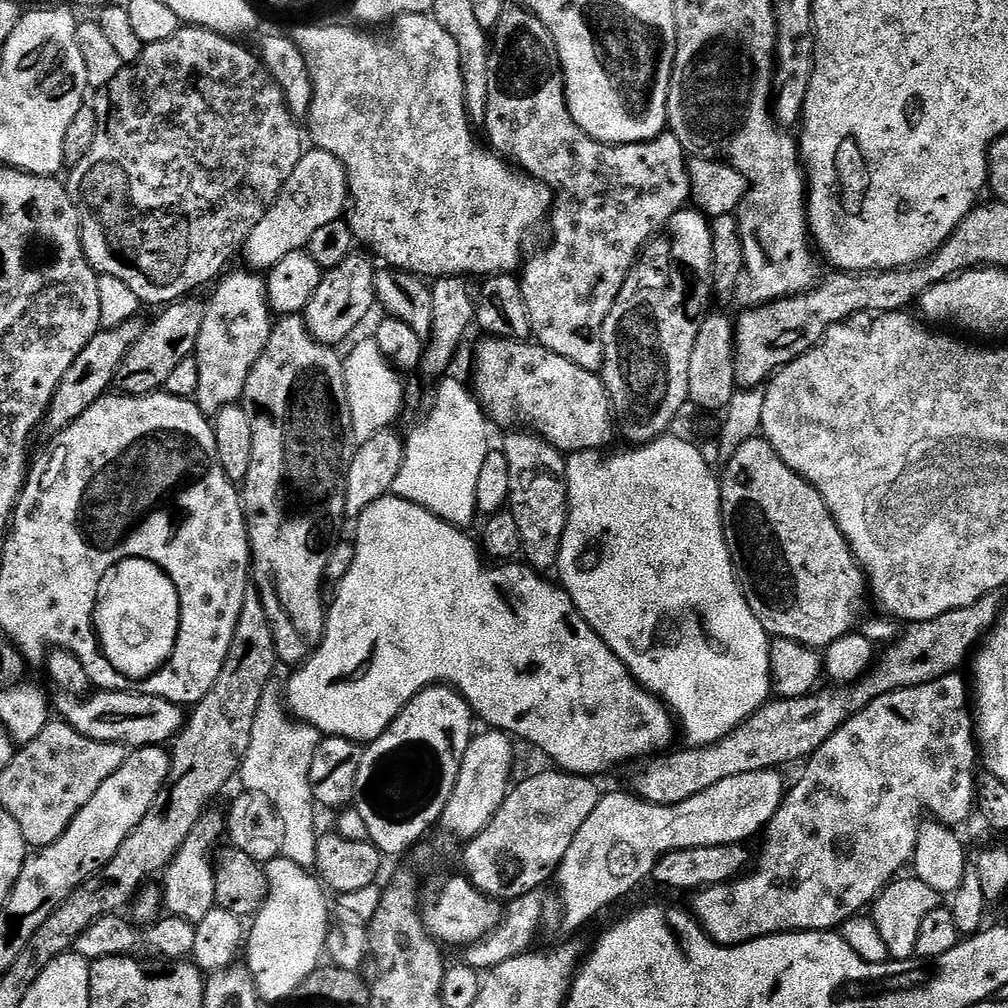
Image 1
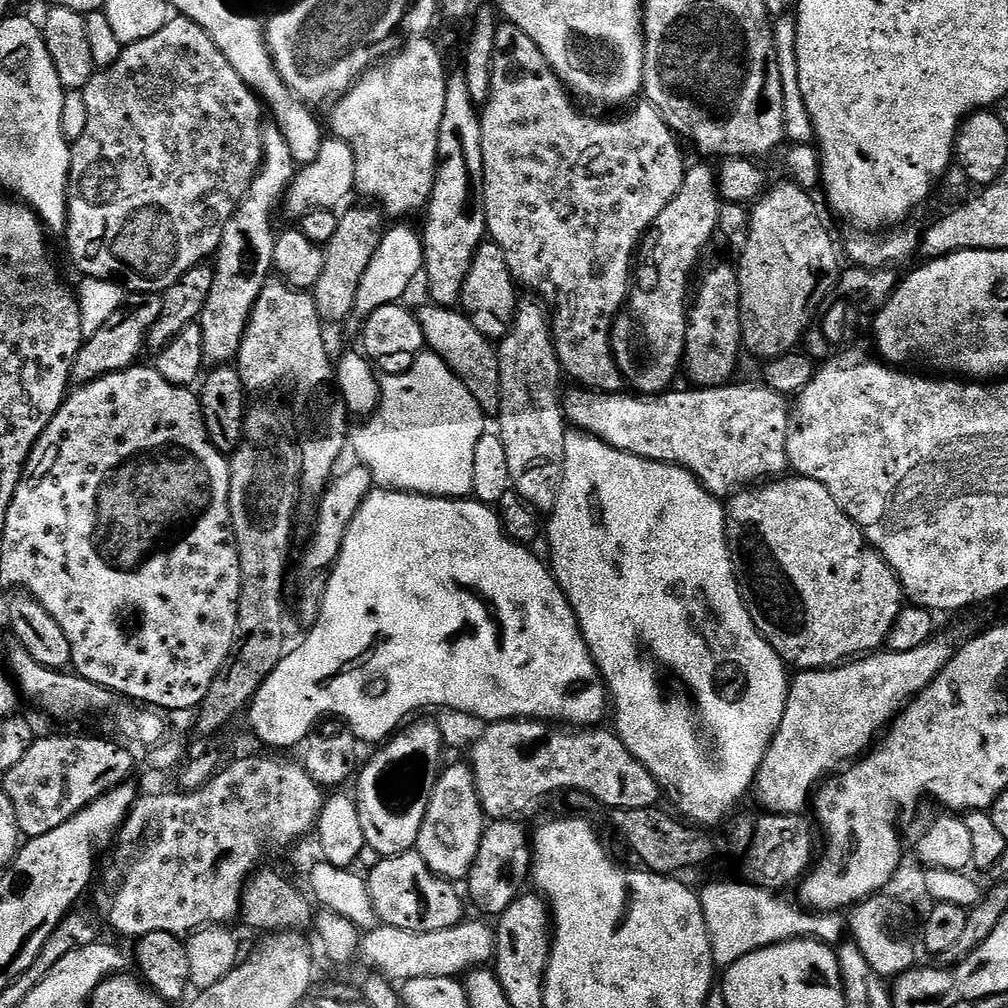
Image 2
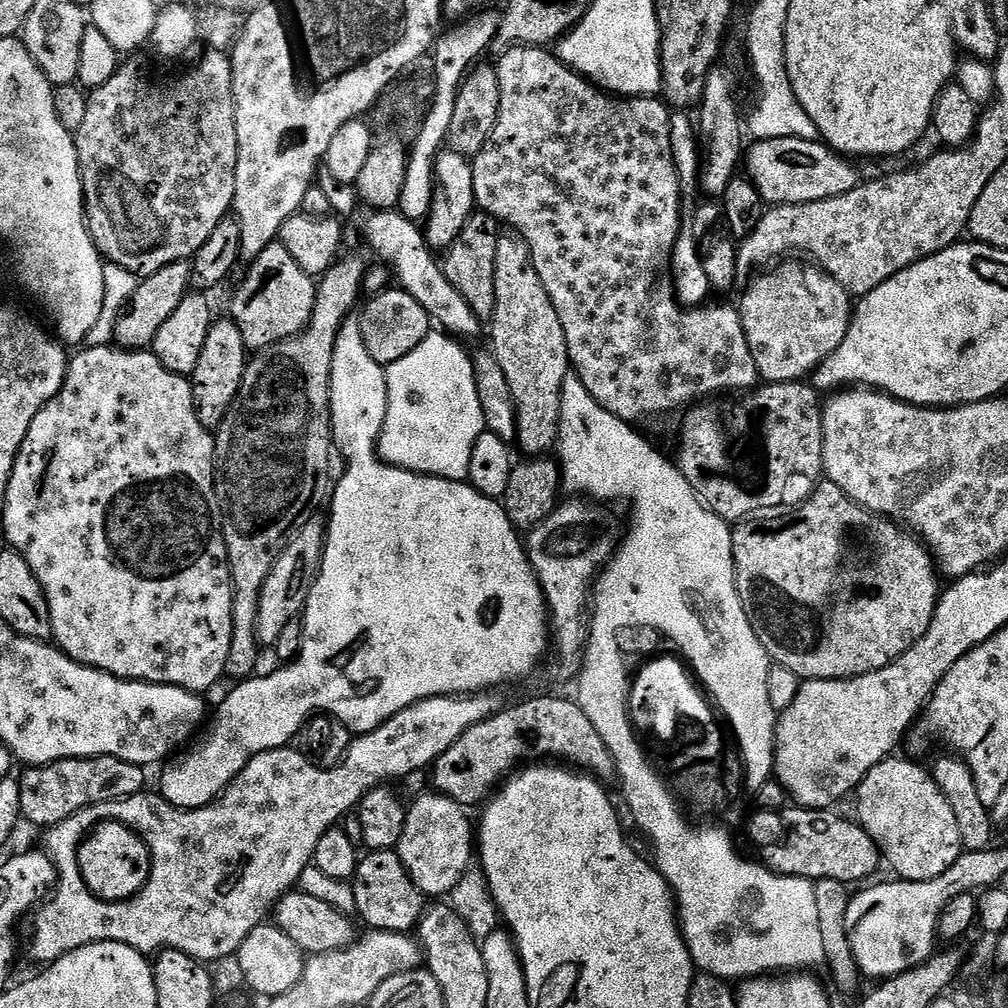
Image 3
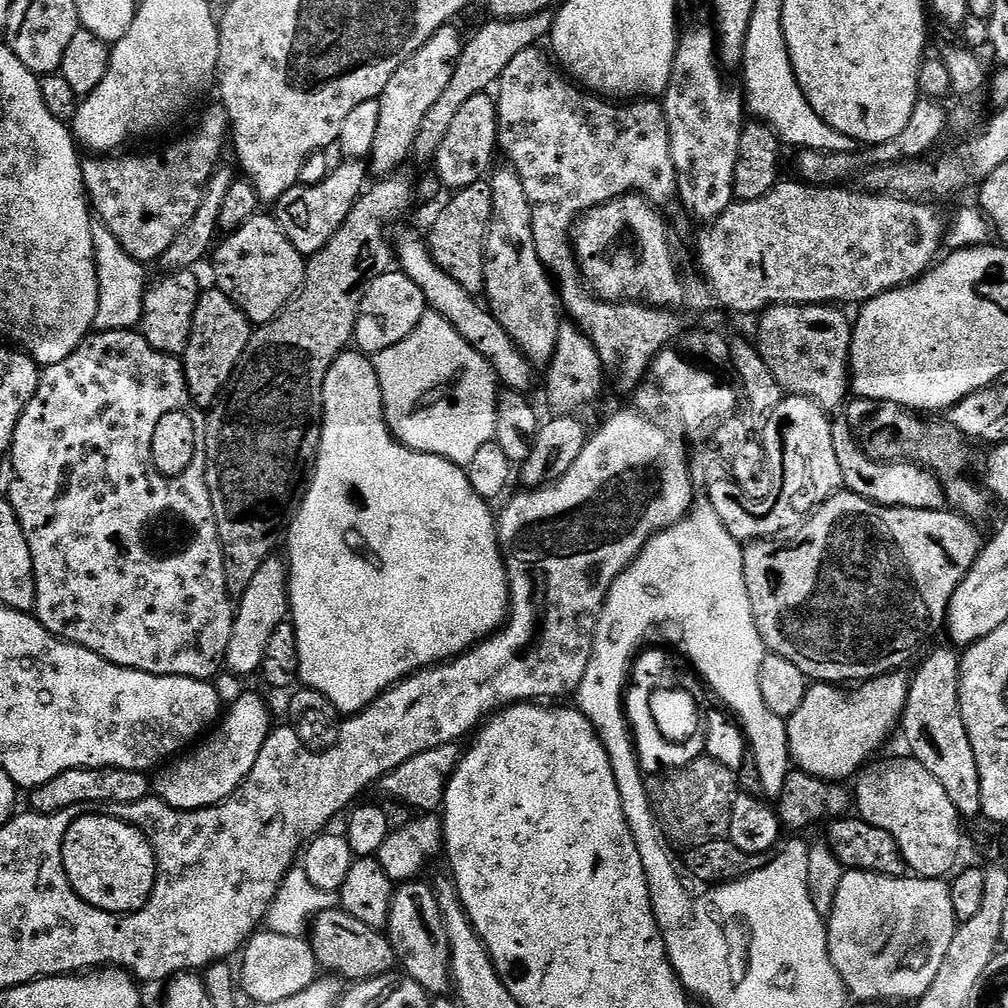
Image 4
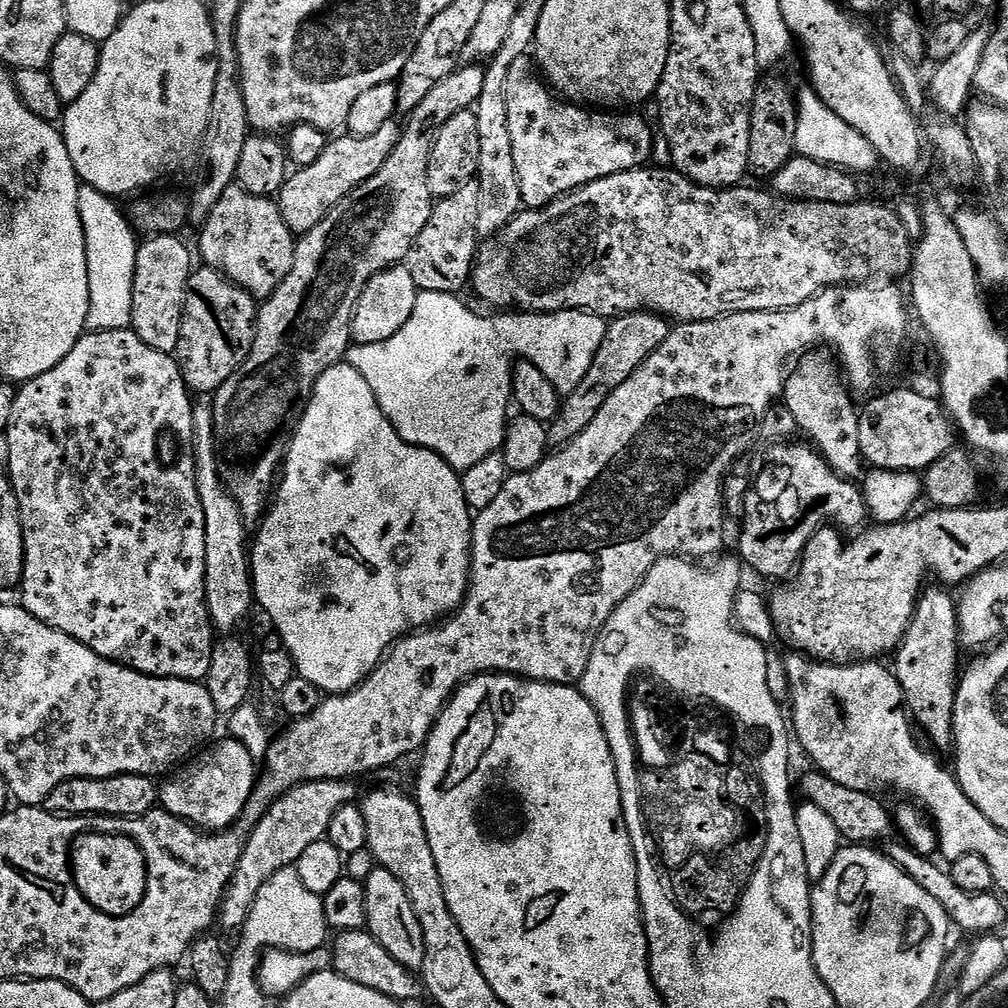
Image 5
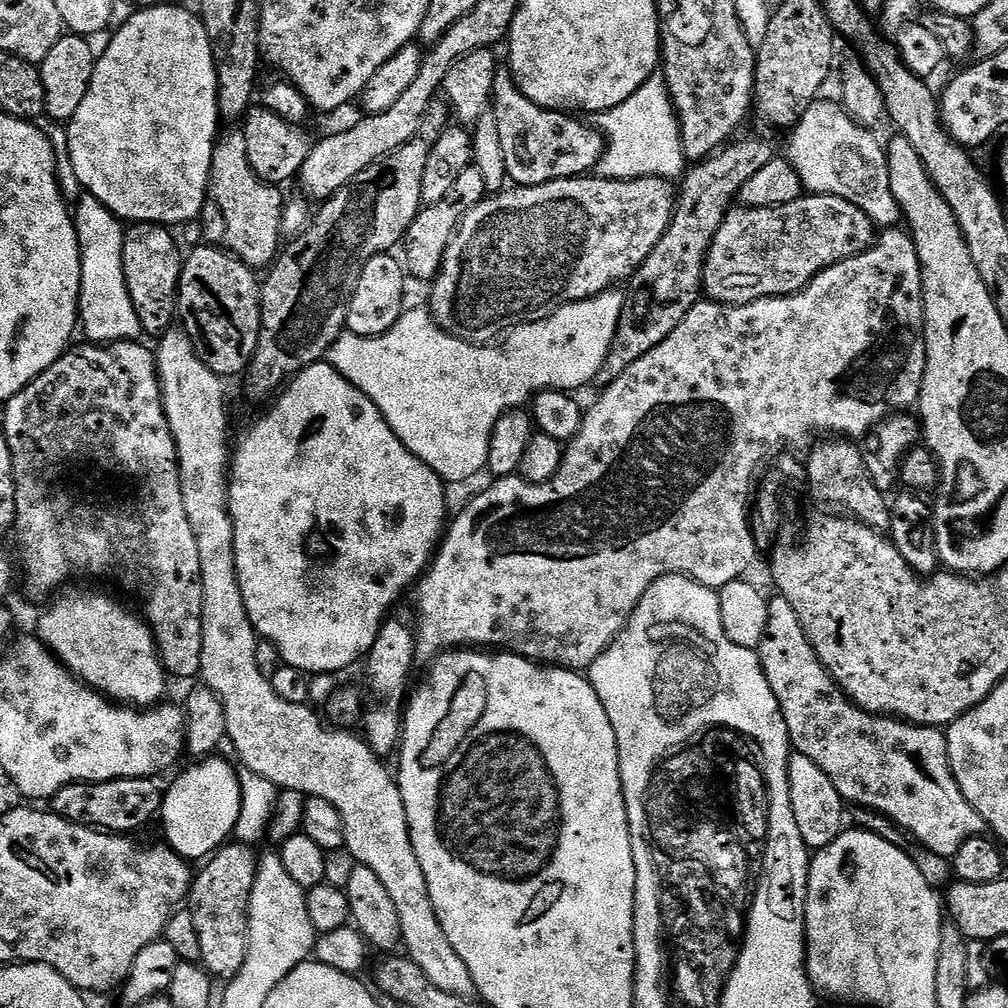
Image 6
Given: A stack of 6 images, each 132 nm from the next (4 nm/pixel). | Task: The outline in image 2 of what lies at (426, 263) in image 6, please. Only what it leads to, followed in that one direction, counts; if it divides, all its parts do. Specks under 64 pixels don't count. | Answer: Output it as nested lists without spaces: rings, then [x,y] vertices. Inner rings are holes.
[[[485,242],[474,254],[472,265],[462,286],[459,307],[464,315],[470,318],[470,322],[474,322],[478,334],[482,334],[487,340],[499,342],[504,339],[516,320],[518,303],[516,291],[518,285],[512,278],[512,271],[506,266],[506,258],[502,250],[494,243]]]

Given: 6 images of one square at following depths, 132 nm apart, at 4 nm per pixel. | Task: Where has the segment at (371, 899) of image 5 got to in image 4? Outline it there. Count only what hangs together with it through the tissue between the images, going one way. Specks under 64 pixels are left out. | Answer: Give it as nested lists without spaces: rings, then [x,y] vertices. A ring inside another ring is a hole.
[[[406,882],[395,889],[391,910],[388,914],[386,935],[392,944],[392,949],[396,951],[403,971],[421,983],[428,993],[440,994],[445,991],[443,990],[444,980],[446,984],[450,976],[450,952],[441,941],[440,945],[432,937],[432,932],[428,929],[427,922],[424,921],[424,916],[418,904],[418,894],[420,892],[418,885],[419,883],[416,882]]]

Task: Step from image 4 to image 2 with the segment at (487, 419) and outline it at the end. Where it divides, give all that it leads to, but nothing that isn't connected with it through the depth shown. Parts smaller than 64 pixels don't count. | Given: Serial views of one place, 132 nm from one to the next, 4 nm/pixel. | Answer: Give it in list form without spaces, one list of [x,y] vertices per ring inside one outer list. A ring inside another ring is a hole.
[[[425,350],[411,361],[405,372],[383,377],[380,402],[375,412],[363,421],[360,429],[350,436],[351,451],[356,451],[359,463],[370,470],[376,488],[390,488],[394,492],[419,492],[421,496],[472,496],[474,482],[474,446],[486,431],[486,417],[474,394],[460,380],[452,367],[431,350]]]

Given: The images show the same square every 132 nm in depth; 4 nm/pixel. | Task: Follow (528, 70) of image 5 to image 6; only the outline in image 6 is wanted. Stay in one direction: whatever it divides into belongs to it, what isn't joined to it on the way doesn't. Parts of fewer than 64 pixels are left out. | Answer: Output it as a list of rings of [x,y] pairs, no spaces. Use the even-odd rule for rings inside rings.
[[[497,75],[494,89],[494,111],[498,138],[502,142],[502,158],[506,162],[508,180],[513,185],[529,188],[530,186],[542,186],[546,182],[555,180],[575,180],[591,173],[597,167],[606,149],[604,136],[591,123],[590,125],[583,124],[580,121],[583,119],[575,115],[567,112],[552,112],[549,108],[530,102],[530,98],[523,96],[513,84],[511,75]]]

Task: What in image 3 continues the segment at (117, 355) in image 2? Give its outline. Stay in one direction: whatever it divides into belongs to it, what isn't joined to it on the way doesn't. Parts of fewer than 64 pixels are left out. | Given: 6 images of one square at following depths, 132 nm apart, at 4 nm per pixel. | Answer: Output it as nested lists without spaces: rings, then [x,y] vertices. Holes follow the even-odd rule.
[[[179,260],[154,274],[143,277],[137,283],[130,302],[120,312],[118,322],[114,326],[112,339],[115,347],[125,352],[142,352],[151,349],[154,334],[158,334],[166,318],[178,310],[182,298],[189,295],[192,278],[192,265],[189,261]]]

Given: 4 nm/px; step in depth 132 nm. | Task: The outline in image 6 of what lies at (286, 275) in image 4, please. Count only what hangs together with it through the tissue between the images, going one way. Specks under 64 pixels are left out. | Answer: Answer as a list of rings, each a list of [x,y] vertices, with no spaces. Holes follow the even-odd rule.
[[[243,131],[219,137],[212,151],[212,177],[208,179],[208,198],[200,211],[204,236],[209,245],[224,249],[253,270],[267,269],[281,251],[280,236],[284,226],[286,199],[279,187],[260,180],[248,161]]]

